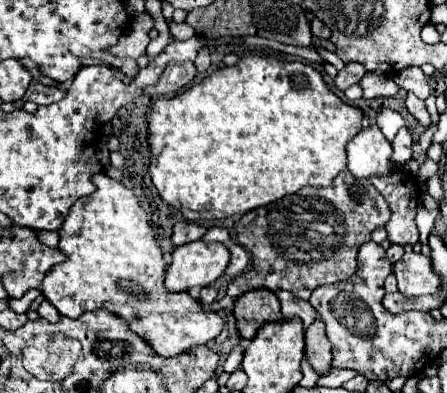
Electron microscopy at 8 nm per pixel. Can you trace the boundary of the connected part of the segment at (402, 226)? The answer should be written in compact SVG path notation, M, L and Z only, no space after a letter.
M393 171L385 177L371 177L371 183L391 207L391 219L385 225L387 239L399 245L415 245L419 241L419 231L415 225L419 199L417 183L413 183L411 175L405 171Z

